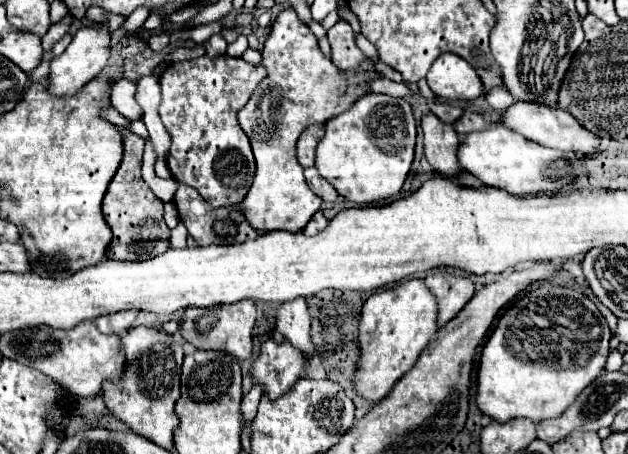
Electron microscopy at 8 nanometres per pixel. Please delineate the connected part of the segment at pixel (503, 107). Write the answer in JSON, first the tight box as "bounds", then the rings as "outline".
{"bounds":[486,88,514,112],"outline":[[[494,88],[490,94],[486,94],[486,102],[498,112],[506,112],[514,104],[514,96],[502,88]]]}

